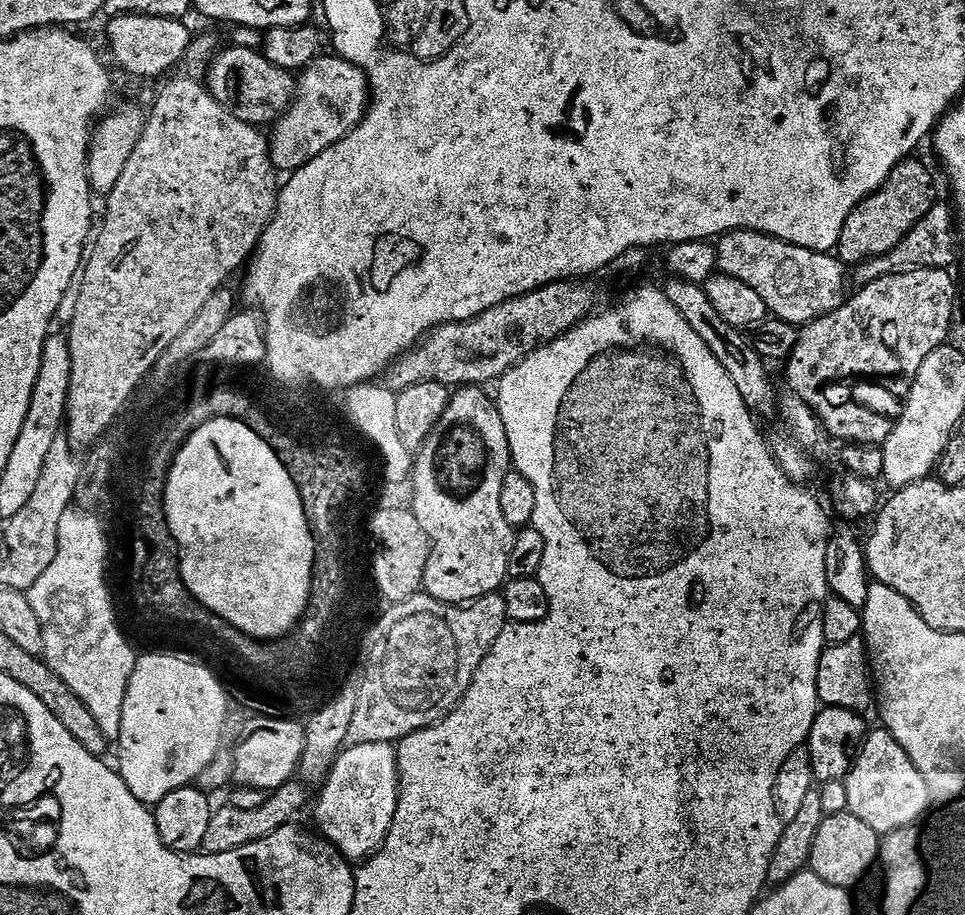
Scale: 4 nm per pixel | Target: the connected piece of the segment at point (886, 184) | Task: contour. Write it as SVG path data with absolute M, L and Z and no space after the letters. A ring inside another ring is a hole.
M904 158L891 167L891 171L882 183L863 197L864 201L849 214L836 236L836 248L839 259L860 260L871 254L916 207L924 200L928 187L932 184L932 176L928 168L917 158Z

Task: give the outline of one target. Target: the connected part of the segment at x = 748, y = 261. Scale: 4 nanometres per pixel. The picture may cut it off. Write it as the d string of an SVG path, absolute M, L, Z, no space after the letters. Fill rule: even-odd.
M725 231L719 237L718 243L714 248L717 269L723 275L734 280L746 282L746 286L750 286L767 306L769 313L775 319L787 322L789 326L803 326L809 321L831 312L841 299L845 265L835 255L827 256L824 250L794 246L785 240L768 236L765 232Z

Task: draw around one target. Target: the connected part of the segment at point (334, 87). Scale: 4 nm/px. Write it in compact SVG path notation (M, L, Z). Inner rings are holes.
M321 54L299 73L296 80L296 94L292 107L276 121L270 132L270 155L273 169L287 174L299 173L302 166L308 165L318 154L322 154L342 137L349 136L364 120L370 103L370 89L363 69L341 60L335 54Z

